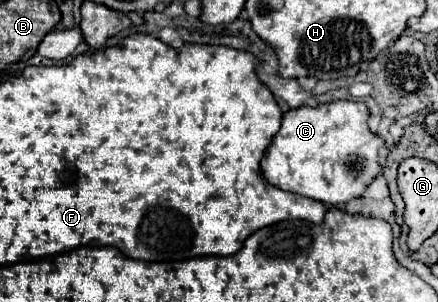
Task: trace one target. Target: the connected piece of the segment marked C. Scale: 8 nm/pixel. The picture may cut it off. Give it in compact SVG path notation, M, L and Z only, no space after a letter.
M331 101L317 107L297 107L283 115L283 125L273 137L263 161L263 177L285 191L293 191L325 205L341 205L357 199L365 193L367 185L381 173L379 151L385 147L385 139L373 133L367 125L369 109L361 101Z

